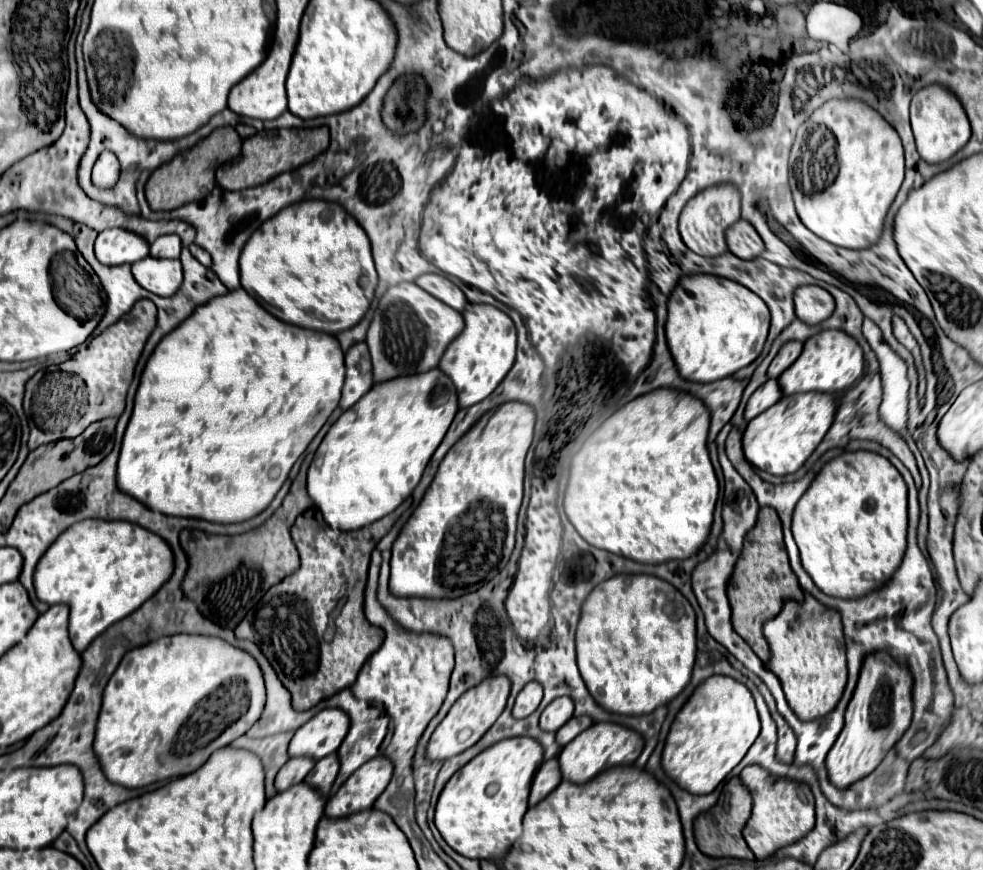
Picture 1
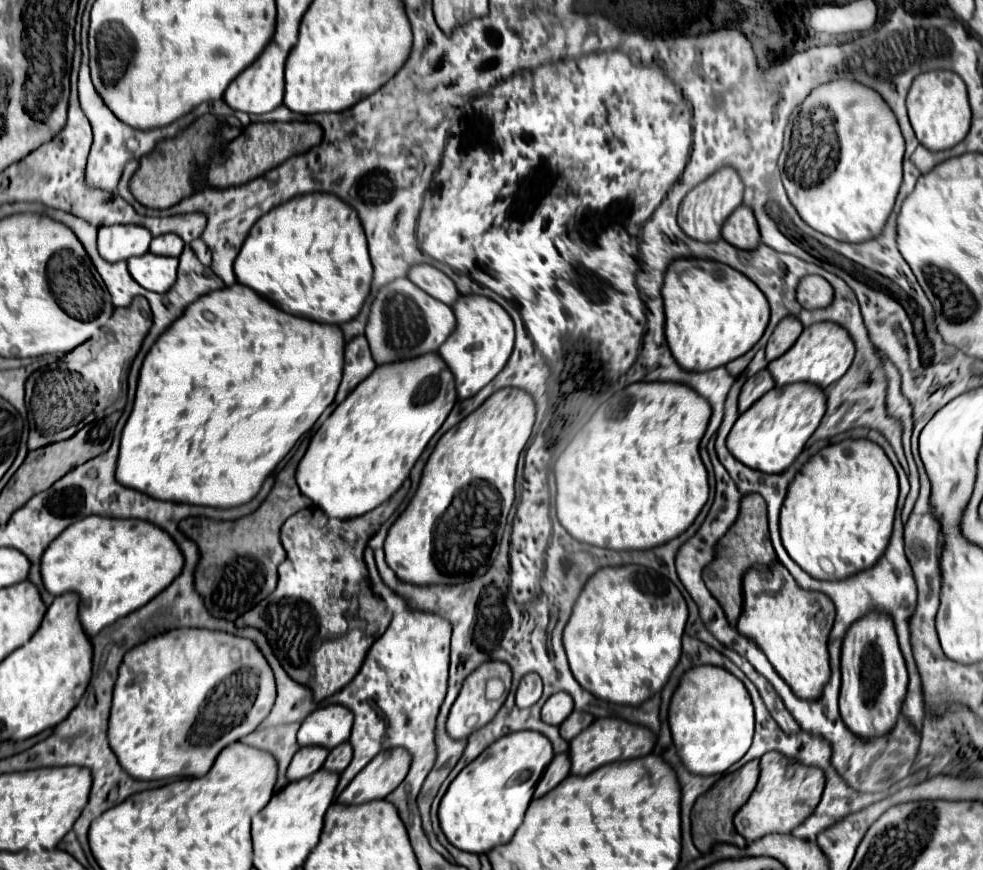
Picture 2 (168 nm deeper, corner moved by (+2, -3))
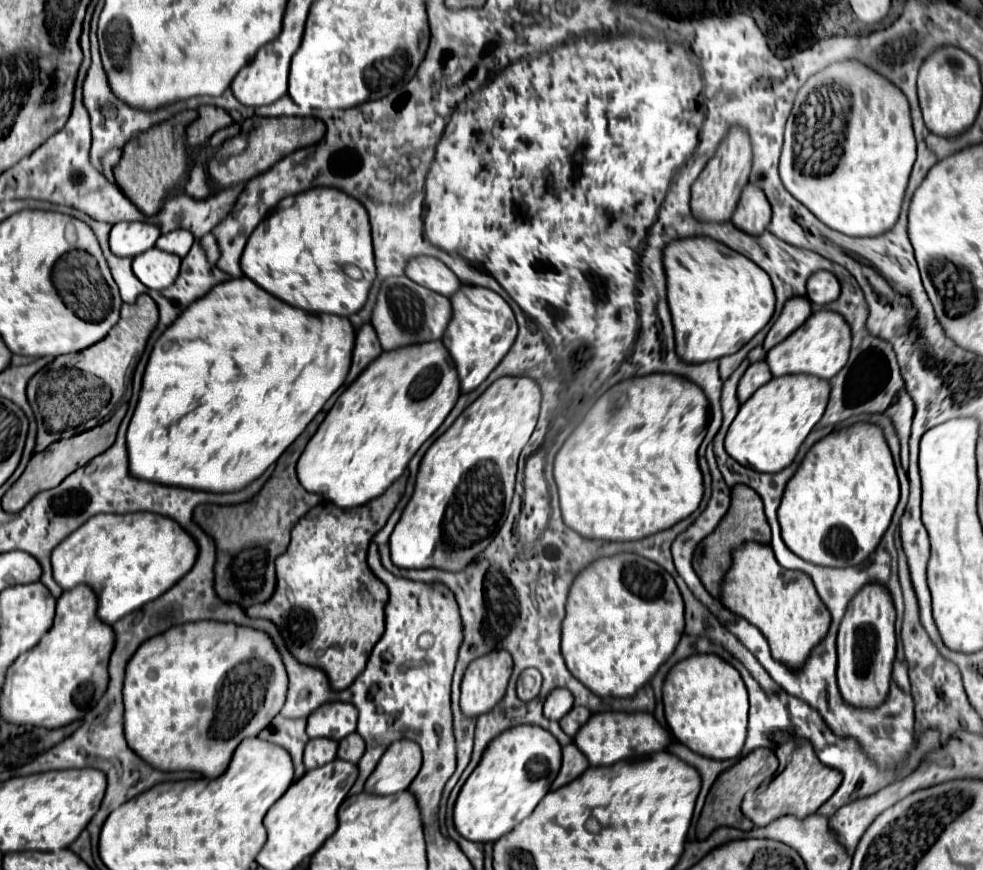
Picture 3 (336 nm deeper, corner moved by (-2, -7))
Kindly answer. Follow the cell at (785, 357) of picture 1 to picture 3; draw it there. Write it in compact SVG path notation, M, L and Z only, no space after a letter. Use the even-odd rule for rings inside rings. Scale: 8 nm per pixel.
M789 300L779 316L779 320L771 326L763 348L769 352L773 346L781 344L781 340L789 338L807 318L811 316L811 302L805 300Z

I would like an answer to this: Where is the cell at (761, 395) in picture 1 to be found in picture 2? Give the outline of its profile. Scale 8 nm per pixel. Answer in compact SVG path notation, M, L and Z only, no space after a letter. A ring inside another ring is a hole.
M759 370L757 374L753 374L751 378L747 378L747 382L741 388L739 394L739 412L745 412L755 400L759 400L765 392L769 392L775 386L769 370Z

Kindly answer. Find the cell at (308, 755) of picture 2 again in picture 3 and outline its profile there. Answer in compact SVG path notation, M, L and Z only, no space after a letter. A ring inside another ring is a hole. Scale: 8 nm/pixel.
M309 740L303 756L305 770L321 768L333 762L337 756L337 742L335 740Z

